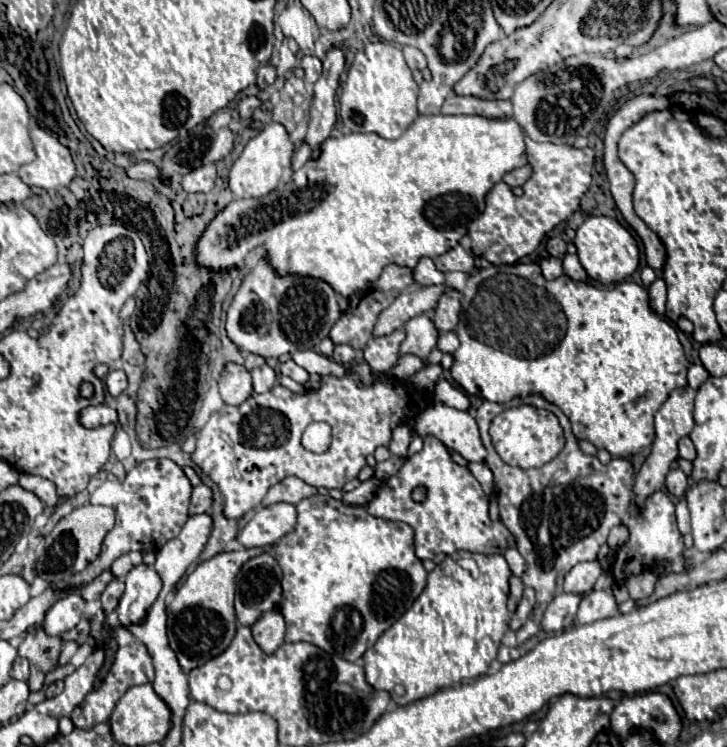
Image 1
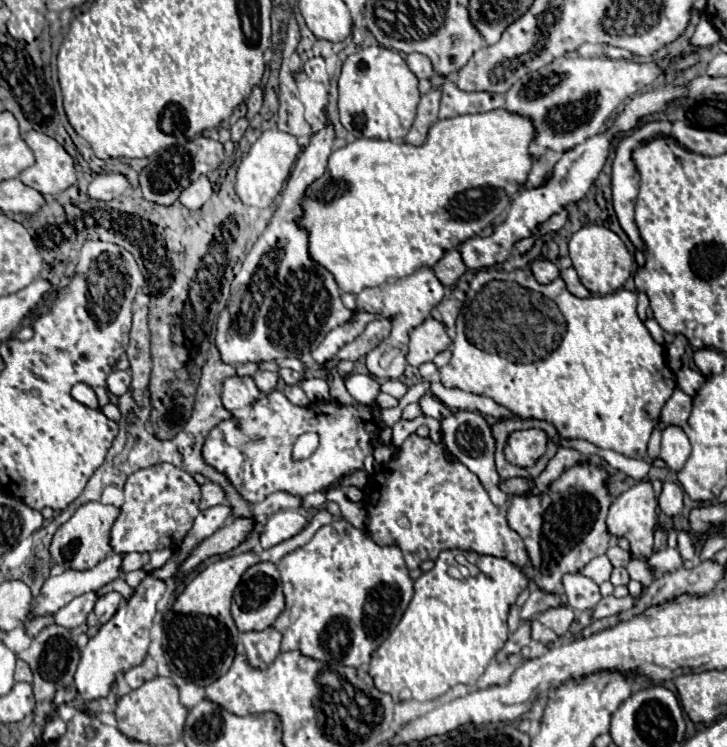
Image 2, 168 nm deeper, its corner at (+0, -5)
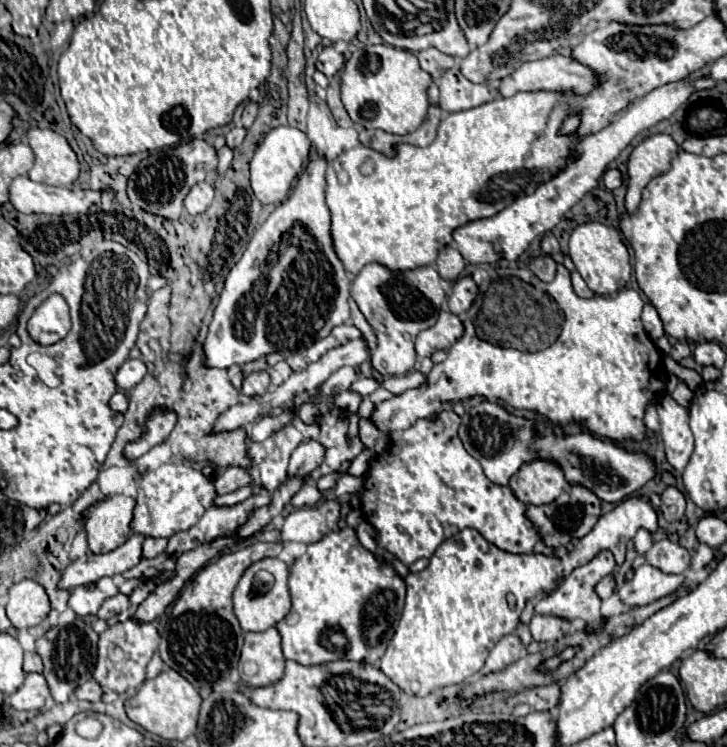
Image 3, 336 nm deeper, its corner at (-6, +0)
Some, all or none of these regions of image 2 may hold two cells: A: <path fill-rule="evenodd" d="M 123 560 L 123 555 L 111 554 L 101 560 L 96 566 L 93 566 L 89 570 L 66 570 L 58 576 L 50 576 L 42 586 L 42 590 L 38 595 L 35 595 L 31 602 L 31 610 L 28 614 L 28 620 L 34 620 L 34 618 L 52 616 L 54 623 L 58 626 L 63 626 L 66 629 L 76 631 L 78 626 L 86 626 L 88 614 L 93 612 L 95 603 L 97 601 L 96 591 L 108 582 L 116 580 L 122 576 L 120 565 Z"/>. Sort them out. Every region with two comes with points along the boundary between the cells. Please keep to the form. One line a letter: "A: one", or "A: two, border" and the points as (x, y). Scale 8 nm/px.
A: two, border (95, 592), (89, 591), (77, 595), (52, 616)

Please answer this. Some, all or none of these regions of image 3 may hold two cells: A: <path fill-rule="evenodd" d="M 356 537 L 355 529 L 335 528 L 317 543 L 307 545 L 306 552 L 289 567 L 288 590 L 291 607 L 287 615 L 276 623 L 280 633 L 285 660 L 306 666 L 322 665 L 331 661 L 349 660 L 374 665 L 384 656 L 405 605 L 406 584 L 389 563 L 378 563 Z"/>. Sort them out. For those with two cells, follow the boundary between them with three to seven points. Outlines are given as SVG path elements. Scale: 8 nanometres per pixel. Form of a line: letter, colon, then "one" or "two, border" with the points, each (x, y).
A: one

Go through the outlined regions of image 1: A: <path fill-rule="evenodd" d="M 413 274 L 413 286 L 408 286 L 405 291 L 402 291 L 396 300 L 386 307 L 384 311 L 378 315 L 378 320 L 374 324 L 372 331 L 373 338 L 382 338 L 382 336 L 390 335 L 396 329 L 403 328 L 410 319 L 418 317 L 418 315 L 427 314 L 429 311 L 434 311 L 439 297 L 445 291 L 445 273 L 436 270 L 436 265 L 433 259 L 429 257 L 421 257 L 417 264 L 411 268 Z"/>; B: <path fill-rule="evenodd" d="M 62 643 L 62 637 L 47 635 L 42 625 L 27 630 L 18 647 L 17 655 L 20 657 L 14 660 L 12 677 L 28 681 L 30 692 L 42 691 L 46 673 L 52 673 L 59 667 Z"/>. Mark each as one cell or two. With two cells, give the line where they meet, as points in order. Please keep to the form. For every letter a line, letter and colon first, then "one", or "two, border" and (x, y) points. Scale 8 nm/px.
A: two, border (443, 284), (428, 285), (413, 286)
B: two, border (20, 657), (23, 656), (28, 661), (28, 680)

